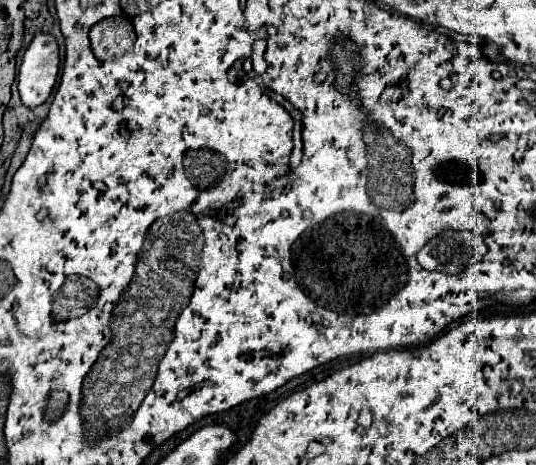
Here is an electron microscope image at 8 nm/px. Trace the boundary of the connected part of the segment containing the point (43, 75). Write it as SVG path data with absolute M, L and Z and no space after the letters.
M38 33L22 55L18 69L18 93L26 107L42 105L56 83L58 43L52 35Z

